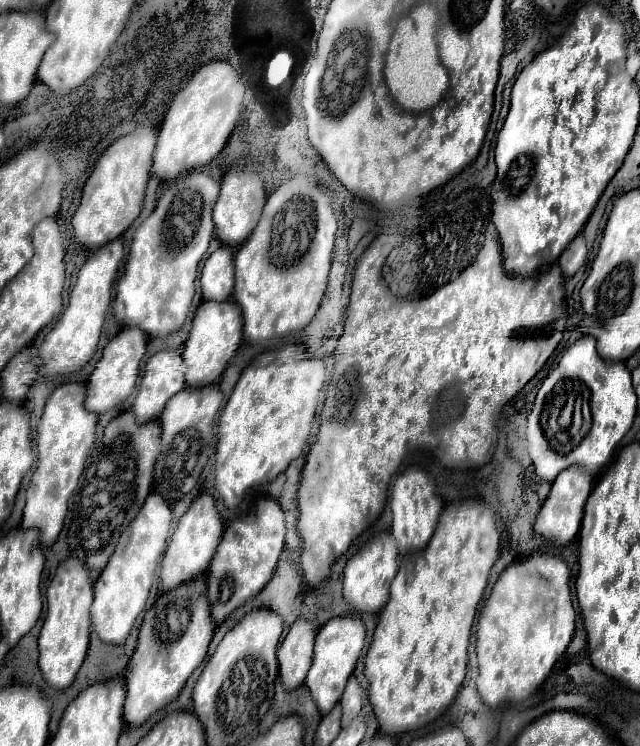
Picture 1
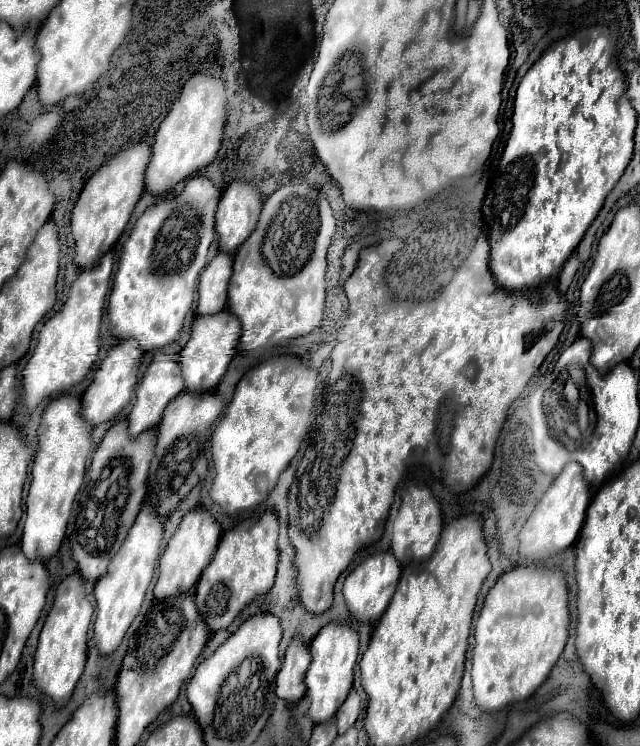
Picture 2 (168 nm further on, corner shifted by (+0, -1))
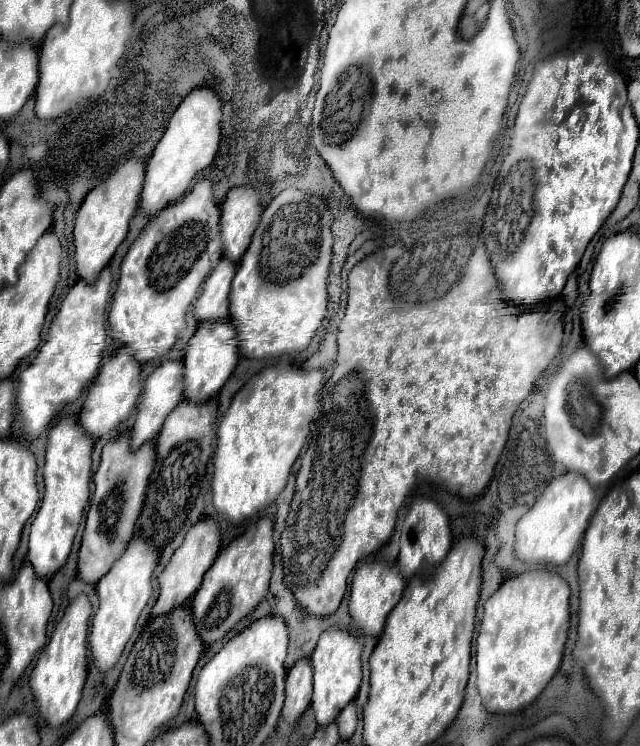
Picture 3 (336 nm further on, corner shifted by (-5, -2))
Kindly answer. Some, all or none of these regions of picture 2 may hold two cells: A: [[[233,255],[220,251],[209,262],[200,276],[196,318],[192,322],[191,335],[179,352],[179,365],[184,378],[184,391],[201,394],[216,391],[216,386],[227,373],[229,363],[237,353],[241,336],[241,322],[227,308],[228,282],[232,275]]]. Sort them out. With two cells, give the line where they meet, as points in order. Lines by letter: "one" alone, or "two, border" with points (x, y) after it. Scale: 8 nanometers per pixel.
A: two, border (224, 310), (212, 314), (197, 315)

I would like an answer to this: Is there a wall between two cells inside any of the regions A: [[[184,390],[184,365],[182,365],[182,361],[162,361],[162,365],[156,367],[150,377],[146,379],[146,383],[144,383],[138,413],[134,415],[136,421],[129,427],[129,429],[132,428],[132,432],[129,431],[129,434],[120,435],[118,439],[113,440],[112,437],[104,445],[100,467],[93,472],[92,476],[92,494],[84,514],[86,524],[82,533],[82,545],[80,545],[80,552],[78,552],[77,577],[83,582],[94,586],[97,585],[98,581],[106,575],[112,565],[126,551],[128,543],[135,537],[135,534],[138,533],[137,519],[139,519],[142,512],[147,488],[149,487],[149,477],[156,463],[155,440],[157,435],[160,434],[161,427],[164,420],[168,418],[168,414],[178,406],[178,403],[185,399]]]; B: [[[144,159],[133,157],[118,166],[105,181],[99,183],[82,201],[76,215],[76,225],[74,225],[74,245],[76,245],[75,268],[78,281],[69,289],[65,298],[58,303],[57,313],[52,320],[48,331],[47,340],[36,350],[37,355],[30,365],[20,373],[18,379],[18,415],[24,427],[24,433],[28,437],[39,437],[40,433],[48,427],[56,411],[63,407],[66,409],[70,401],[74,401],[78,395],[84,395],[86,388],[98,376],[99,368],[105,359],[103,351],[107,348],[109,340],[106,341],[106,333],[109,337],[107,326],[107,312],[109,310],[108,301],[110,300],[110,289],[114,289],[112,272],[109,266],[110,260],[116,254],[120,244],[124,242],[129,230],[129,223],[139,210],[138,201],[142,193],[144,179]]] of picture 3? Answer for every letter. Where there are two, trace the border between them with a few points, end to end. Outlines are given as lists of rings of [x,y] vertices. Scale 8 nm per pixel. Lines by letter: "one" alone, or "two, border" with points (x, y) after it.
A: two, border (129, 433), (130, 445), (135, 449), (148, 440), (154, 442)
B: two, border (108, 266), (91, 282), (79, 279)

